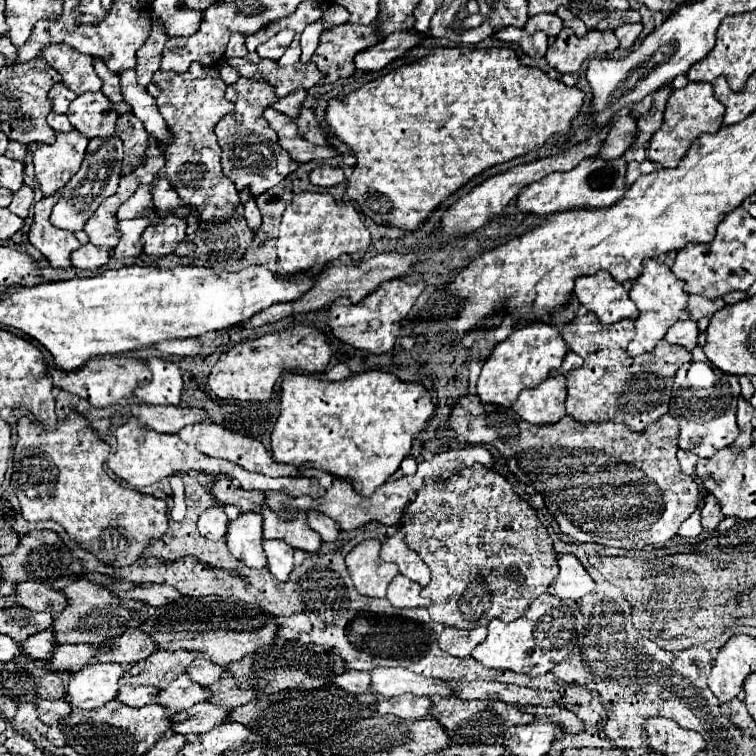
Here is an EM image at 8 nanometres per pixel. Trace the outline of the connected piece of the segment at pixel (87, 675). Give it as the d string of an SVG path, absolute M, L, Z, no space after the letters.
M87 663L87 667L71 673L71 679L65 687L65 701L71 707L85 711L97 709L107 701L115 699L119 691L119 679L131 665L119 663Z

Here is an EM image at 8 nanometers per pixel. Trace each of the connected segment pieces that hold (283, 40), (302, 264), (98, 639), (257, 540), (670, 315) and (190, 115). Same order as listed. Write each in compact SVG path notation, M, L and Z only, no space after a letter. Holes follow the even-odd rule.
M289 29L279 31L279 33L277 33L275 37L271 37L267 43L263 43L263 45L257 47L259 57L261 57L261 59L273 59L273 61L277 61L277 59L287 51L287 47L291 45L293 37L295 37L295 33L291 33Z
M297 193L287 205L277 237L279 267L287 275L305 273L313 267L321 267L339 255L355 255L355 261L363 259L371 243L371 235L353 205L339 205L329 193Z
M85 579L73 581L63 589L63 593L67 597L67 607L59 615L55 615L55 625L53 625L57 645L63 643L101 645L105 639L121 635L125 629L137 629L139 623L149 617L149 609L151 609L141 601L119 599L111 591L97 587Z
M243 513L229 523L227 547L235 559L243 561L251 569L263 569L267 565L263 551L263 517L259 513Z
M645 259L643 261L643 273L639 279L633 281L633 287L629 291L631 301L637 303L639 307L639 317L635 319L635 339L629 343L627 353L631 357L651 353L655 345L665 337L667 329L679 319L681 311L687 305L687 293L683 291L683 281L679 281L667 265L659 265L655 259Z
M193 63L185 73L157 71L147 87L157 101L159 113L175 135L171 145L161 145L167 163L159 177L169 179L179 197L197 207L203 221L229 219L239 205L239 193L233 181L229 181L221 171L221 147L213 133L213 127L219 123L219 119L233 111L233 105L225 99L225 89L227 85L221 81L219 71L201 63ZM199 165L207 165L207 169L199 169Z

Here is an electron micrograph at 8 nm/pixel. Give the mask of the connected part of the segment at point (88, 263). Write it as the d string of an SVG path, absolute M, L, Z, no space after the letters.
M91 243L71 253L71 261L77 269L97 269L109 263L109 249L99 249Z

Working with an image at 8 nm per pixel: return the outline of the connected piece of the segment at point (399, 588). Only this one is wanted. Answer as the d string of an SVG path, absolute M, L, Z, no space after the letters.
M397 575L391 581L387 599L395 607L429 607L429 599L421 597L421 587L403 575Z

